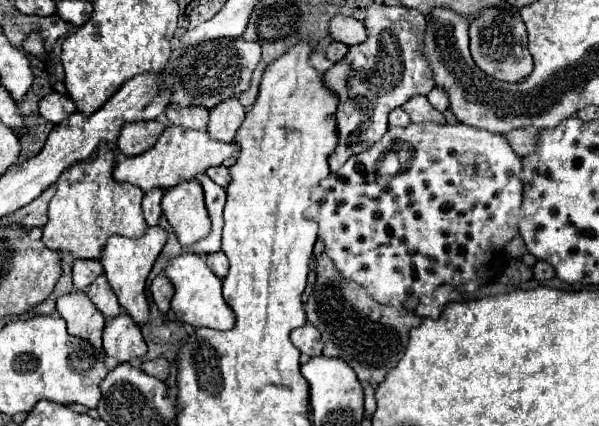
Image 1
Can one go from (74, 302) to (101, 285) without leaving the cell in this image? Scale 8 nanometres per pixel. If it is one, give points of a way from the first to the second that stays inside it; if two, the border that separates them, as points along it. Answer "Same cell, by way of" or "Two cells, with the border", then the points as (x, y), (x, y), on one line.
Two cells, with the border (86, 292), (88, 294), (88, 297), (92, 300), (92, 303), (94, 303), (94, 305), (98, 307), (101, 314), (104, 314), (106, 316), (107, 320)

